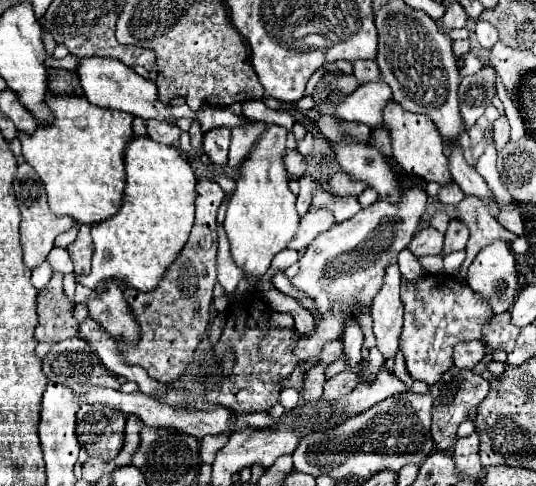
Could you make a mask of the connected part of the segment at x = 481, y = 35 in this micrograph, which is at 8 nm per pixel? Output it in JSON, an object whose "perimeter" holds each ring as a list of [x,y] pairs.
{"perimeter":[[[490,22],[476,24],[476,38],[484,48],[492,48],[498,42],[498,30]]]}

